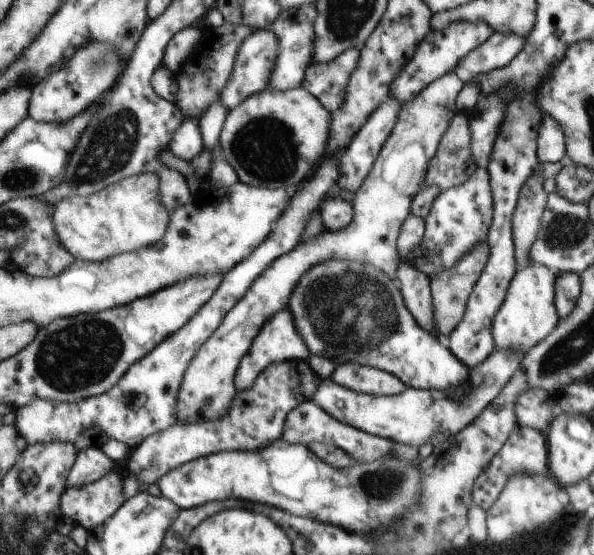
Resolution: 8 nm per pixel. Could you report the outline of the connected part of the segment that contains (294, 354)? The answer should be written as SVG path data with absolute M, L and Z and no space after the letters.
M284 309L279 313L276 313L264 327L262 327L262 333L254 339L250 351L246 353L246 357L240 361L240 367L234 375L234 385L238 391L244 391L244 389L250 389L258 377L258 373L262 373L268 365L272 363L281 363L293 360L308 360L310 357L310 351L304 343L304 339L298 335L298 331L294 329L293 316L289 309Z

